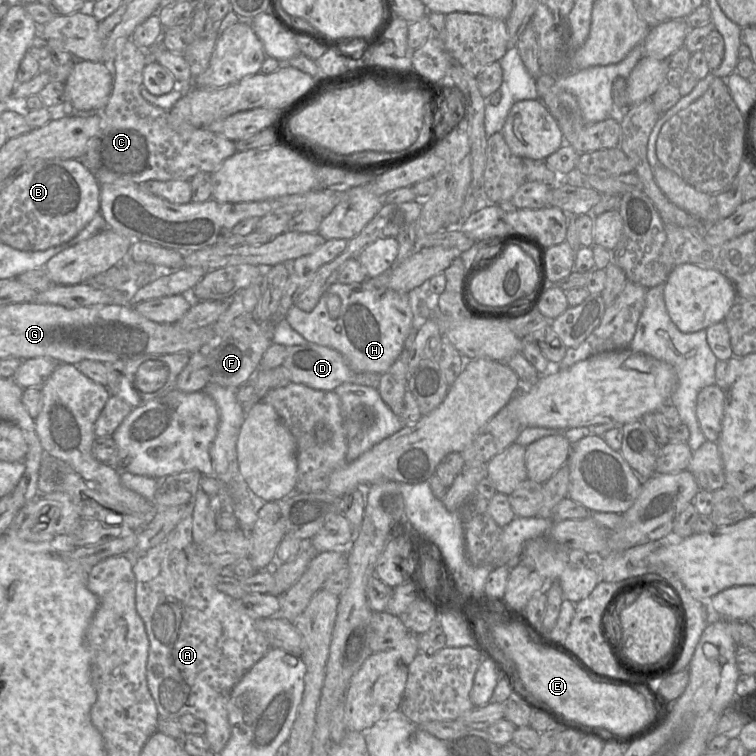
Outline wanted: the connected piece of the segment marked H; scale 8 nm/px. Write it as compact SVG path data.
M390 270L361 283L333 283L311 312L293 305L285 319L308 342L340 352L356 372L383 374L401 355L405 341L415 329L415 316L407 293L388 288Z

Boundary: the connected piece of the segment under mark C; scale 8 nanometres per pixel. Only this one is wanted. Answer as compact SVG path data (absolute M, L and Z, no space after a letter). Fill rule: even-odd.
M118 38L116 40L115 58L110 64L113 75L112 92L108 103L99 113L99 131L89 140L86 153L79 159L94 174L100 185L111 183L140 184L149 180L189 181L200 172L214 173L227 158L237 152L235 142L206 128L194 127L188 123L171 125L168 122L168 112L146 101L140 93L146 65L145 50L138 47L131 38Z

